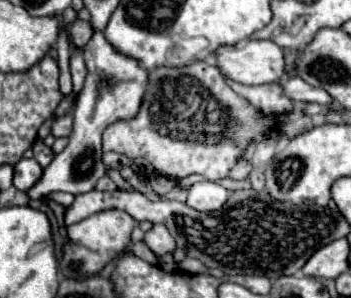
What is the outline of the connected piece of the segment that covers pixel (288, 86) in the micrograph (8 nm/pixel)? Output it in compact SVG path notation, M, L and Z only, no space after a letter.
M283 77L279 85L281 85L285 97L289 97L289 99L293 99L293 101L321 103L321 105L333 103L333 97L331 97L329 93L325 93L323 89L311 87L311 85L305 83L301 77Z

